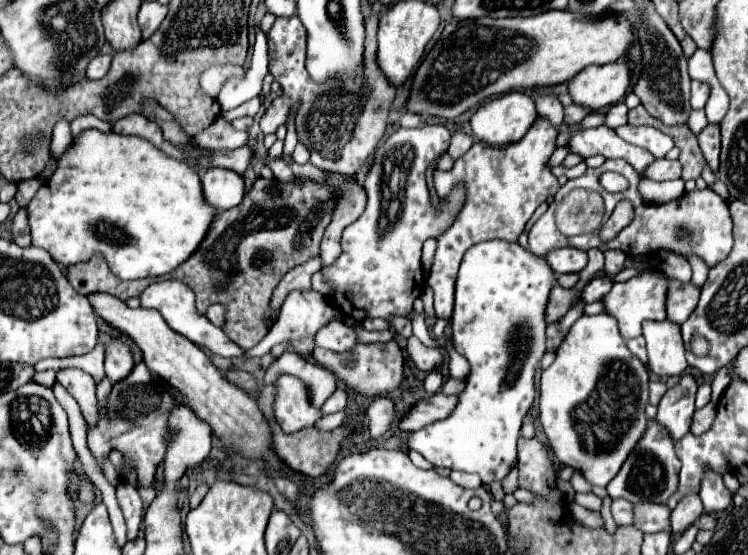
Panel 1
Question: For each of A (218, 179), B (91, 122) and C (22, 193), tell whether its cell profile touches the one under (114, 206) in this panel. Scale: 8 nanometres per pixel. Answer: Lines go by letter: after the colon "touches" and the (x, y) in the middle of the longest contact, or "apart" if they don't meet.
A: touches (203, 196)
B: touches (93, 128)
C: touches (34, 194)

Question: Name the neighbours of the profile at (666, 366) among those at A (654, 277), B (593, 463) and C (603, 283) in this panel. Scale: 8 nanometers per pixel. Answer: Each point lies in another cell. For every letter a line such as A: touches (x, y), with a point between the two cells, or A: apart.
A: touches (652, 320)
B: touches (648, 369)
C: apart

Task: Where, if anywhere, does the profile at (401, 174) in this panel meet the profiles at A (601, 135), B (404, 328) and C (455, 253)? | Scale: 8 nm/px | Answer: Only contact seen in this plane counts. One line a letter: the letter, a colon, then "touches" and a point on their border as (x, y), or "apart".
A: apart
B: touches (399, 315)
C: touches (459, 206)

